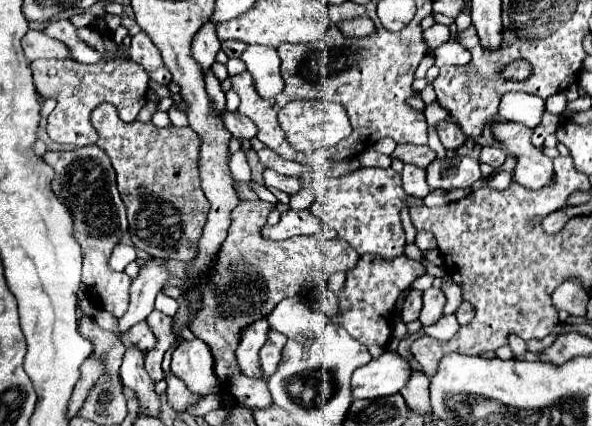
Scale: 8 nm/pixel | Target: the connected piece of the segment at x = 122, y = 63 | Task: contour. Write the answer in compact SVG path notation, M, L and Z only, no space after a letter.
M86 26L79 27L77 33L81 40L103 53L103 61L85 65L73 59L65 59L65 61L63 59L39 59L31 63L31 71L33 71L33 83L35 83L37 95L43 99L53 97L57 101L55 109L49 115L49 125L47 125L49 139L55 143L63 143L63 145L67 143L75 147L85 147L97 141L97 133L89 121L89 115L95 109L95 105L109 101L117 107L119 117L125 123L133 123L137 113L145 105L145 95L149 89L147 87L149 75L147 71L143 71L139 63L125 61L123 55L117 53L117 47L119 47L117 43L108 36L101 38L104 32Z

